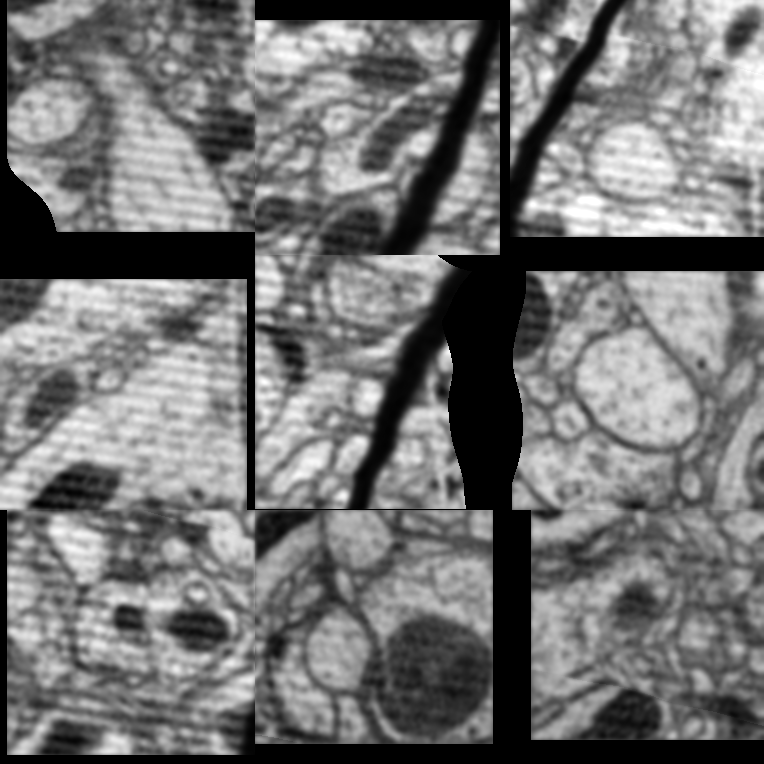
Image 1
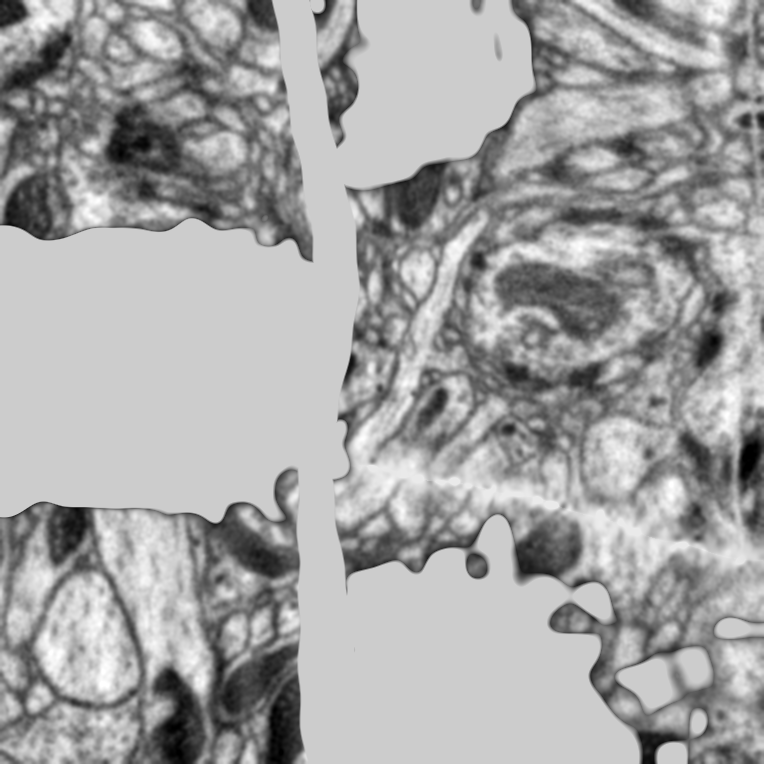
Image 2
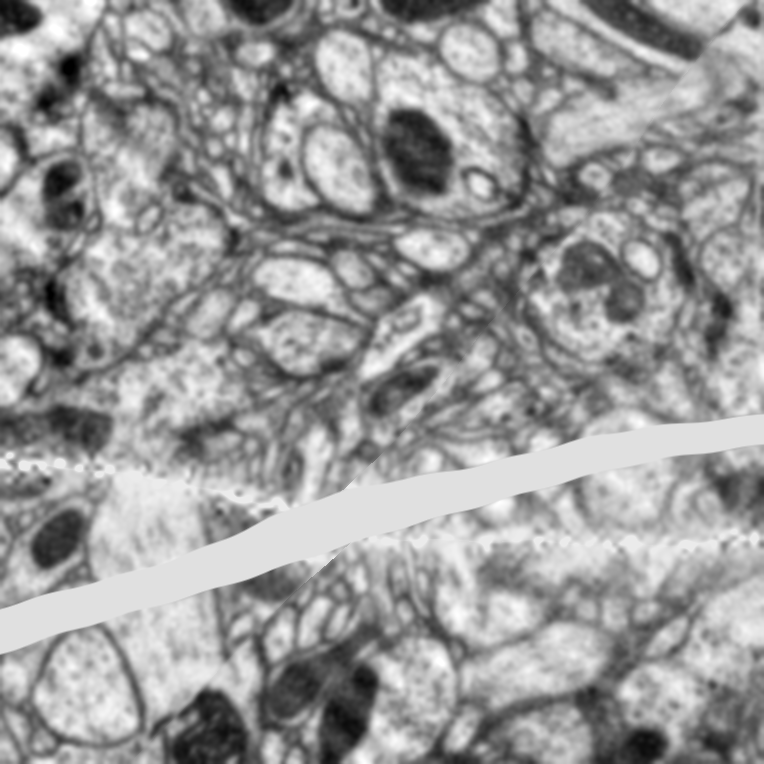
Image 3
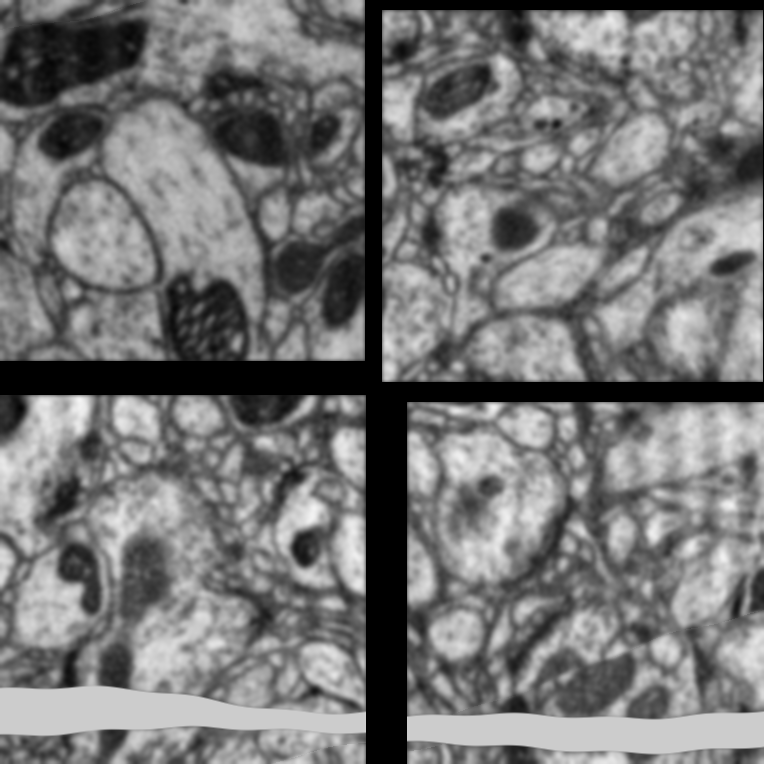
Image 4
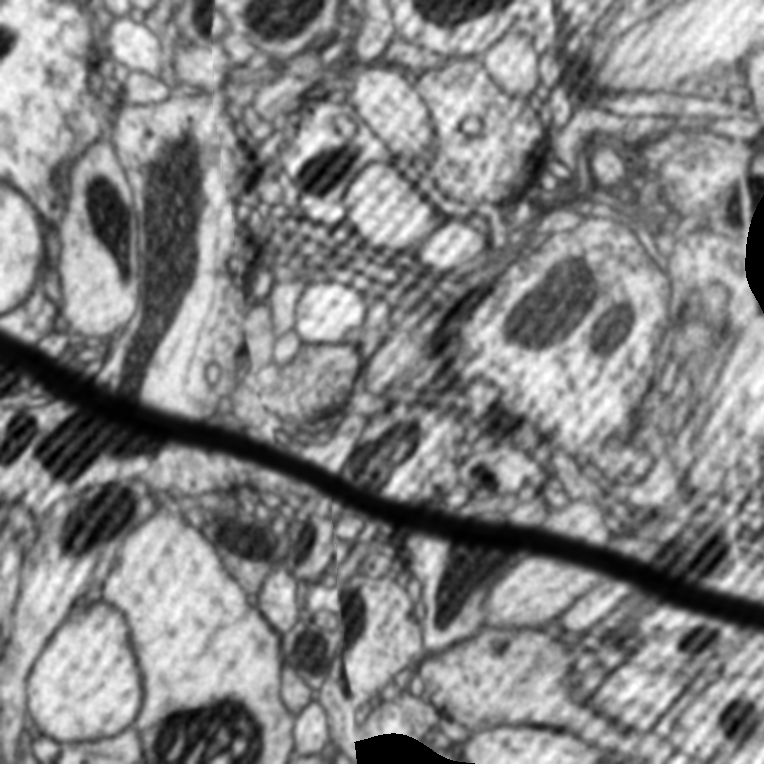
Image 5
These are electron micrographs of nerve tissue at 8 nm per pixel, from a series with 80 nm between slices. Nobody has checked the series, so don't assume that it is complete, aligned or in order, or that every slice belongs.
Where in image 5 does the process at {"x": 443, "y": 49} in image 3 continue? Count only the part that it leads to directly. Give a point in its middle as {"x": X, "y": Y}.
{"x": 510, "y": 61}

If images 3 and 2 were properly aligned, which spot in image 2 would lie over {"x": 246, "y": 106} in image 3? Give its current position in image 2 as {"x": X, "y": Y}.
{"x": 266, "y": 125}

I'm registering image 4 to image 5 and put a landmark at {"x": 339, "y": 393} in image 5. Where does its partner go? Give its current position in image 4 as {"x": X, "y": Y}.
{"x": 402, "y": 36}

